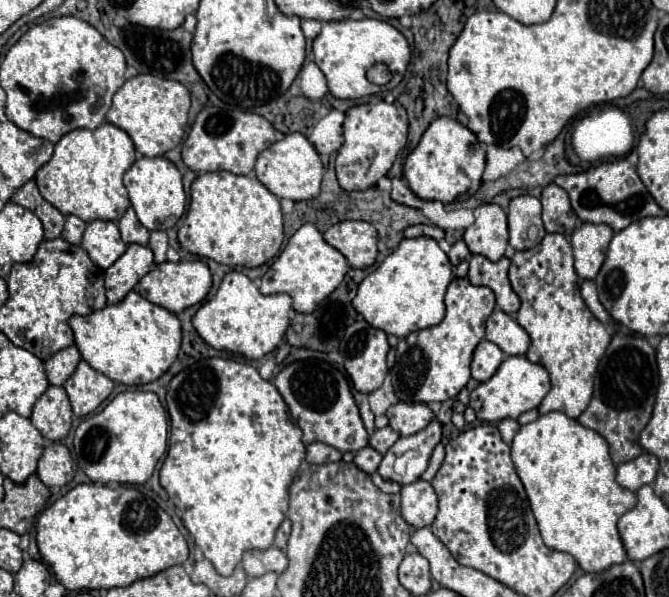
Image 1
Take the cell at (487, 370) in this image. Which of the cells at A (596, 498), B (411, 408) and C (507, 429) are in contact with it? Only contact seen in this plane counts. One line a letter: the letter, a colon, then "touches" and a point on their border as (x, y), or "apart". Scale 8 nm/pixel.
A: apart
B: apart
C: apart

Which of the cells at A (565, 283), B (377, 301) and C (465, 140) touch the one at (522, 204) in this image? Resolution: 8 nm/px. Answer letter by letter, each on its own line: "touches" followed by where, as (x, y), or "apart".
A: touches (533, 245)
B: apart
C: apart

